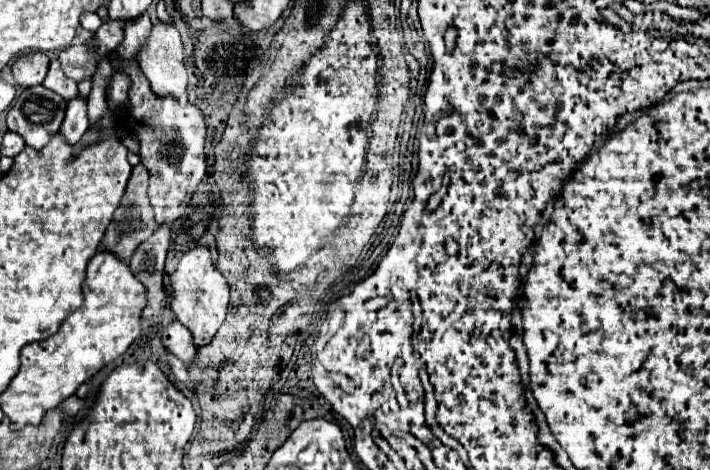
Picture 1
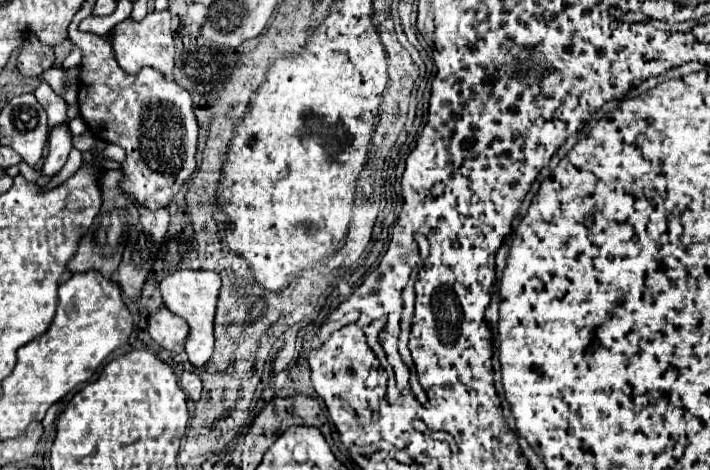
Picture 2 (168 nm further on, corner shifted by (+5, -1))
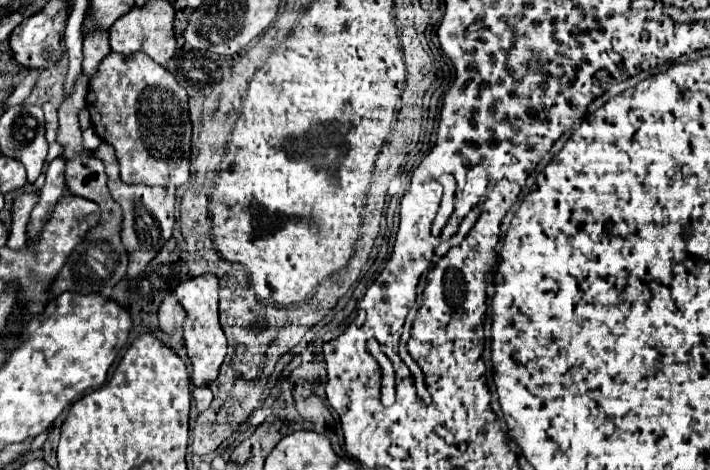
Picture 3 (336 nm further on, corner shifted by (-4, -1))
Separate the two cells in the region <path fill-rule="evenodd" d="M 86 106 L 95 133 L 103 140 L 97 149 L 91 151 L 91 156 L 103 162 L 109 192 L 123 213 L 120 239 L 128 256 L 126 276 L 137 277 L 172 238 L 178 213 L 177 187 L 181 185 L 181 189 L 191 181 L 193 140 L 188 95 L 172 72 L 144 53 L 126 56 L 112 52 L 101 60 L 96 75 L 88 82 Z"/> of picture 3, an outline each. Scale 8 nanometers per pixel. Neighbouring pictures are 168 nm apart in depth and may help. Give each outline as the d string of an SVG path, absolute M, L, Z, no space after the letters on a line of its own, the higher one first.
M140 52L128 56L109 53L101 60L96 75L88 82L86 106L95 133L115 148L123 182L166 187L170 193L177 193L179 185L181 189L191 181L193 140L188 95L166 67Z
M102 141L99 147L91 151L91 156L100 159L105 166L108 177L108 189L113 200L119 203L123 221L121 225L120 239L128 256L127 277L137 277L146 270L155 258L159 250L168 244L173 226L176 223L178 213L178 195L170 193L166 187L147 186L143 184L128 184L123 182L120 176L120 165L115 155L115 148Z

